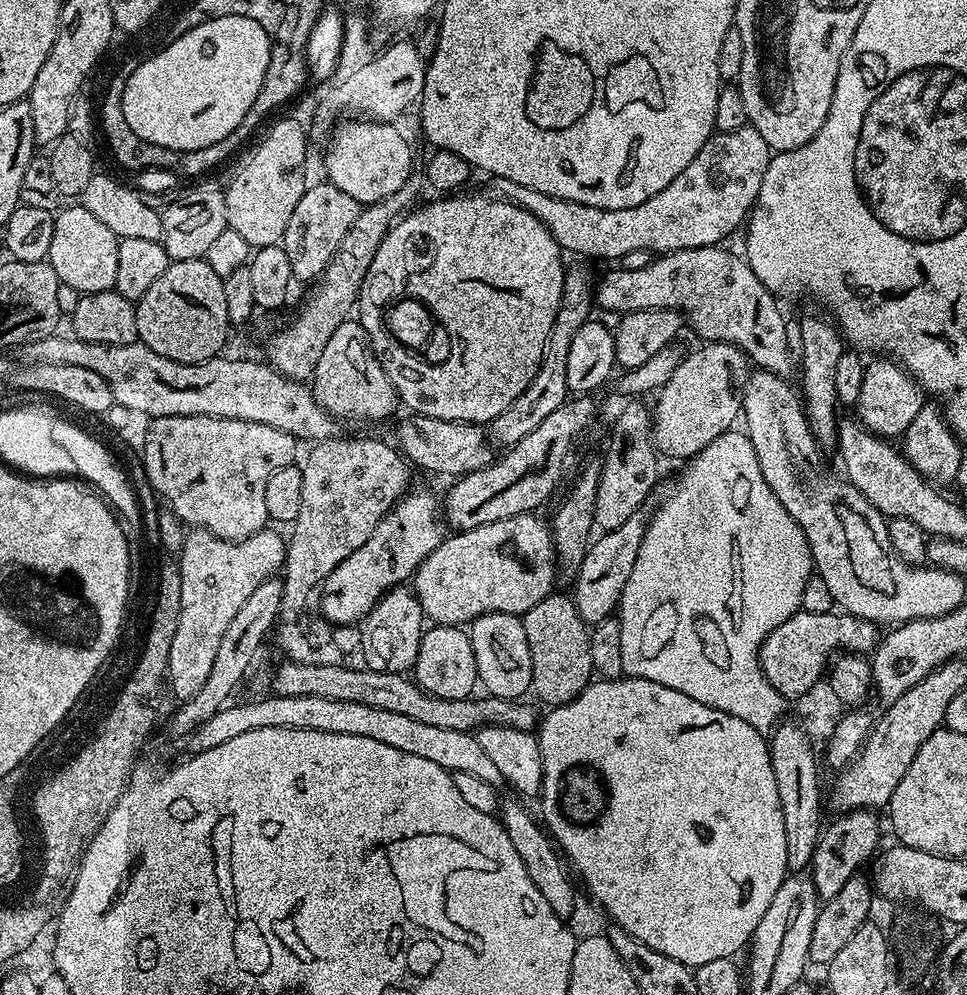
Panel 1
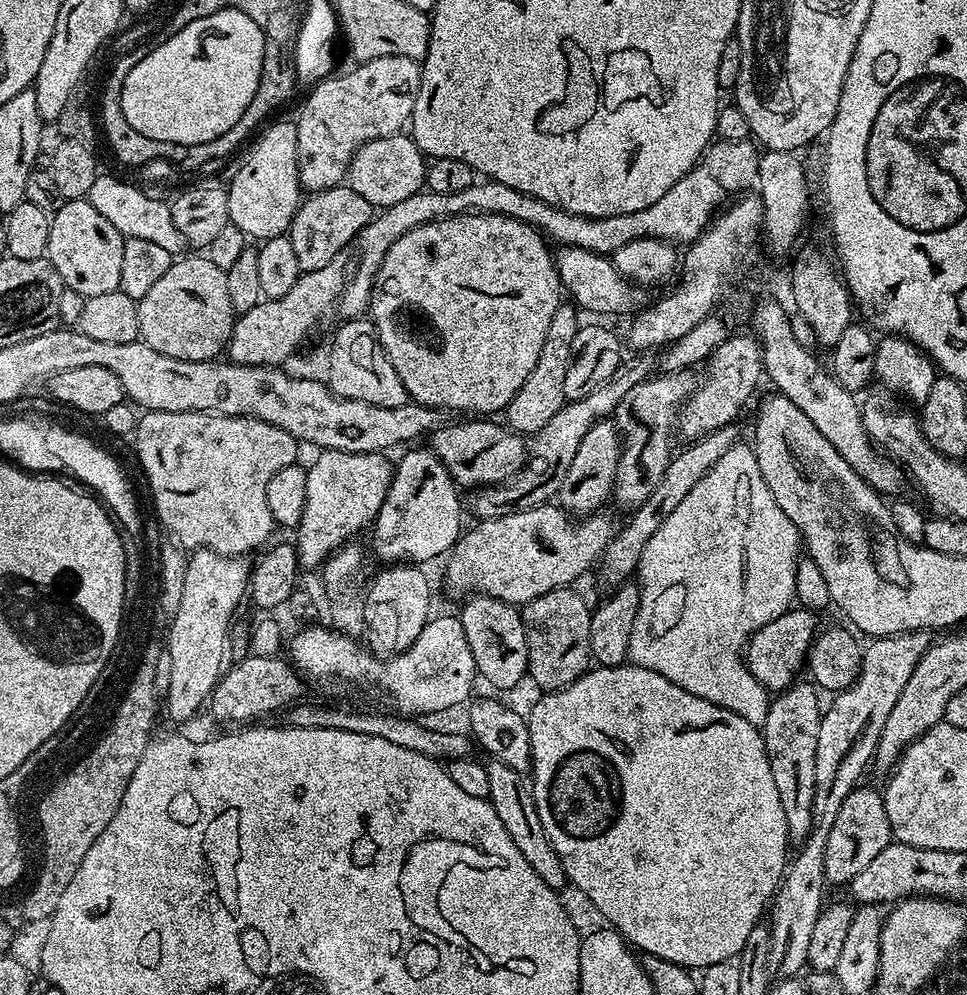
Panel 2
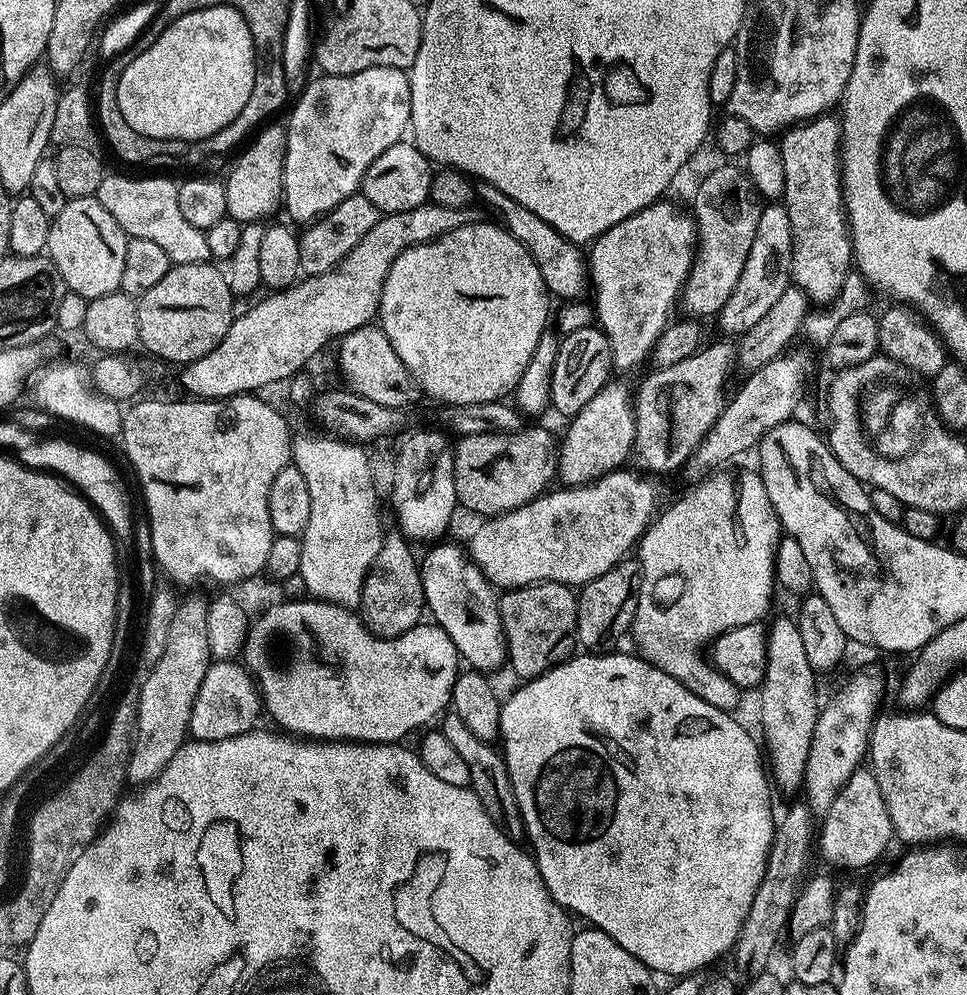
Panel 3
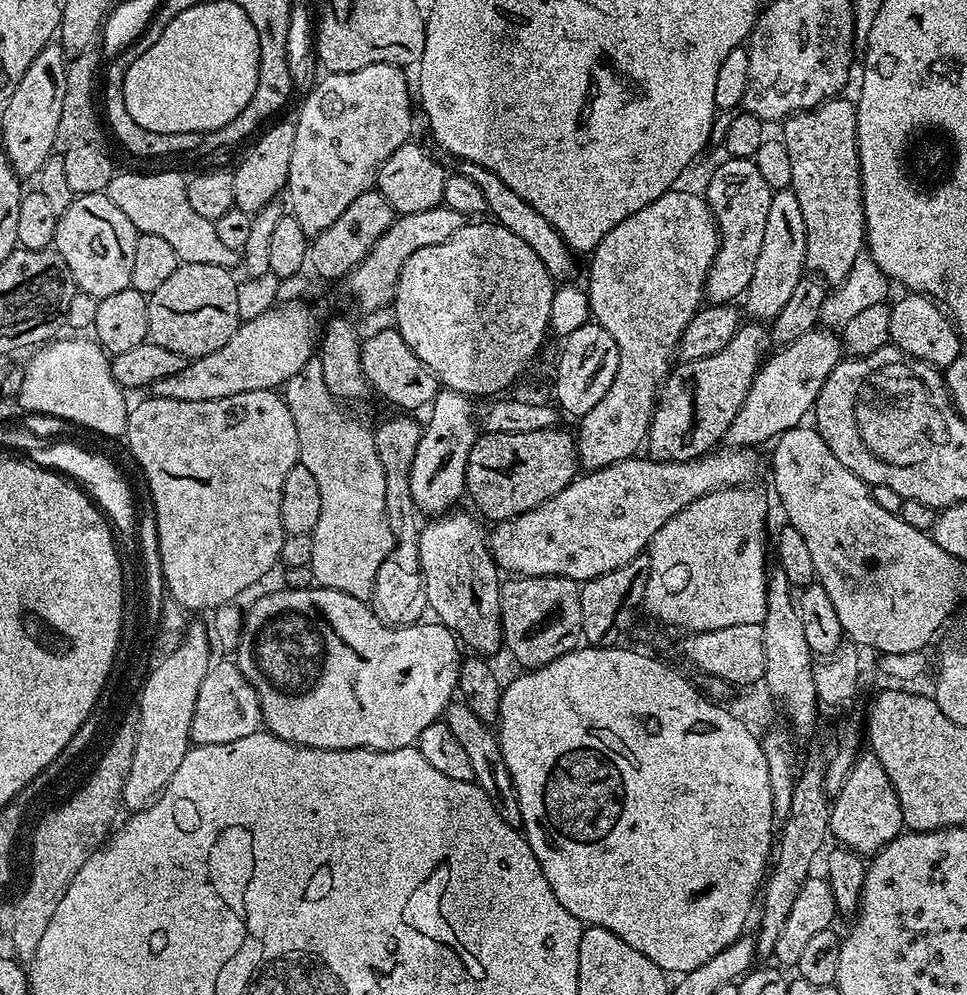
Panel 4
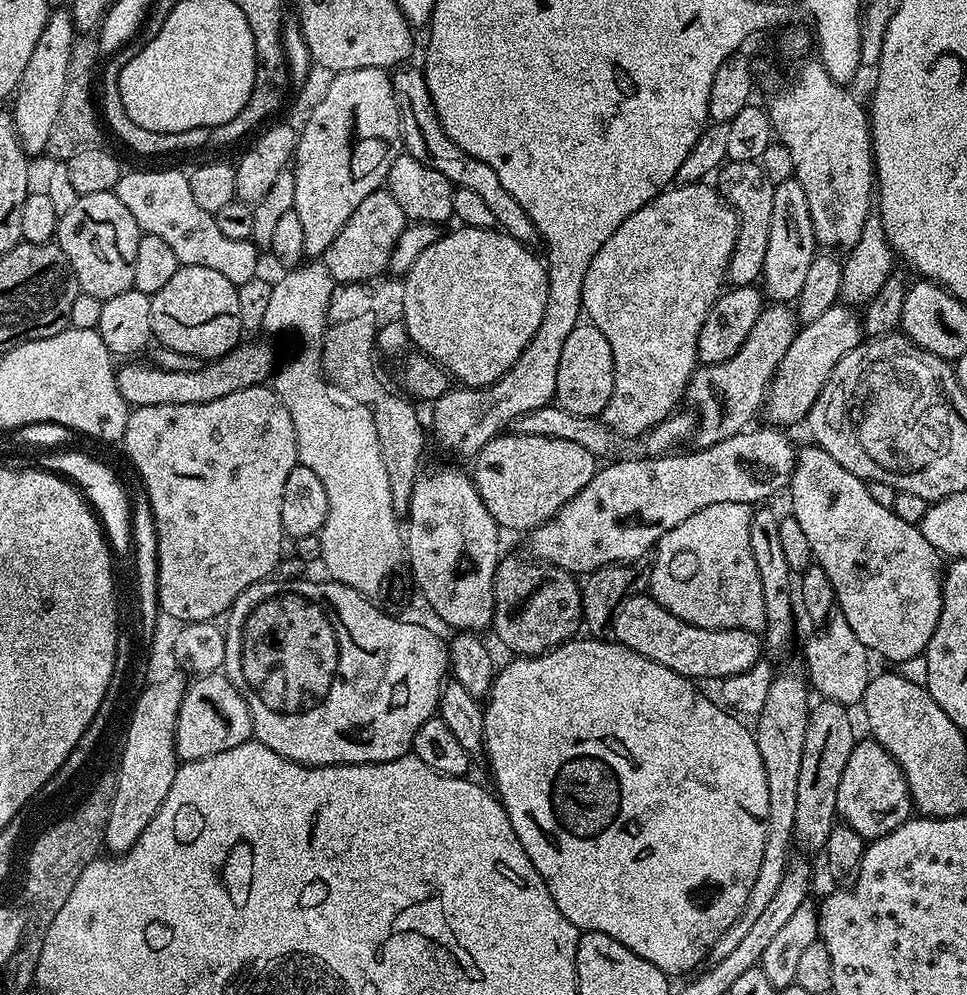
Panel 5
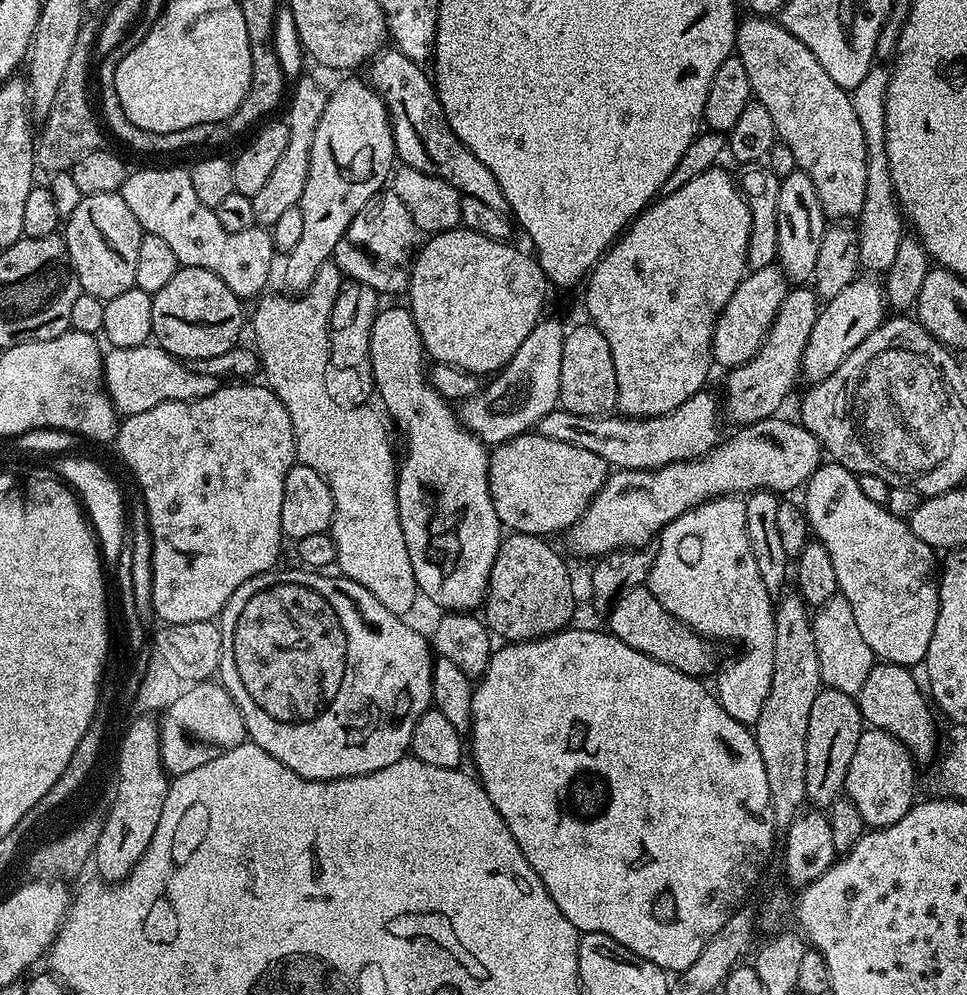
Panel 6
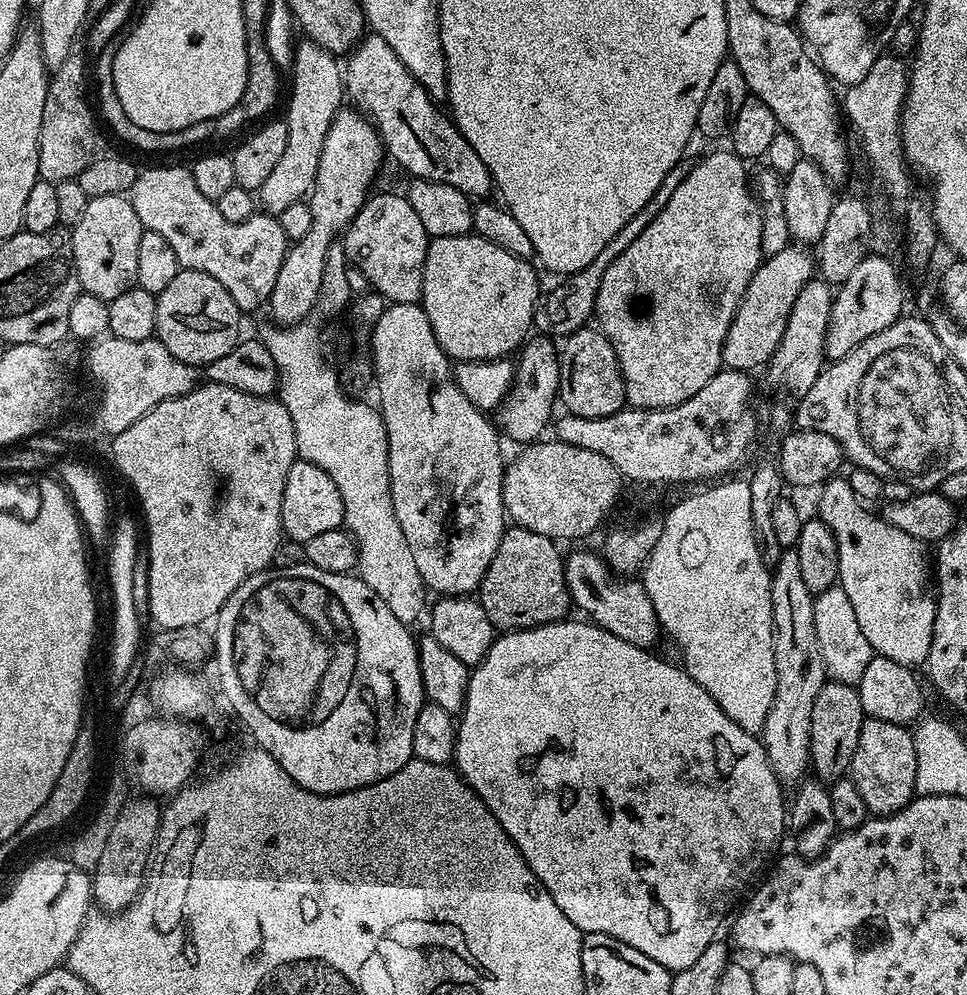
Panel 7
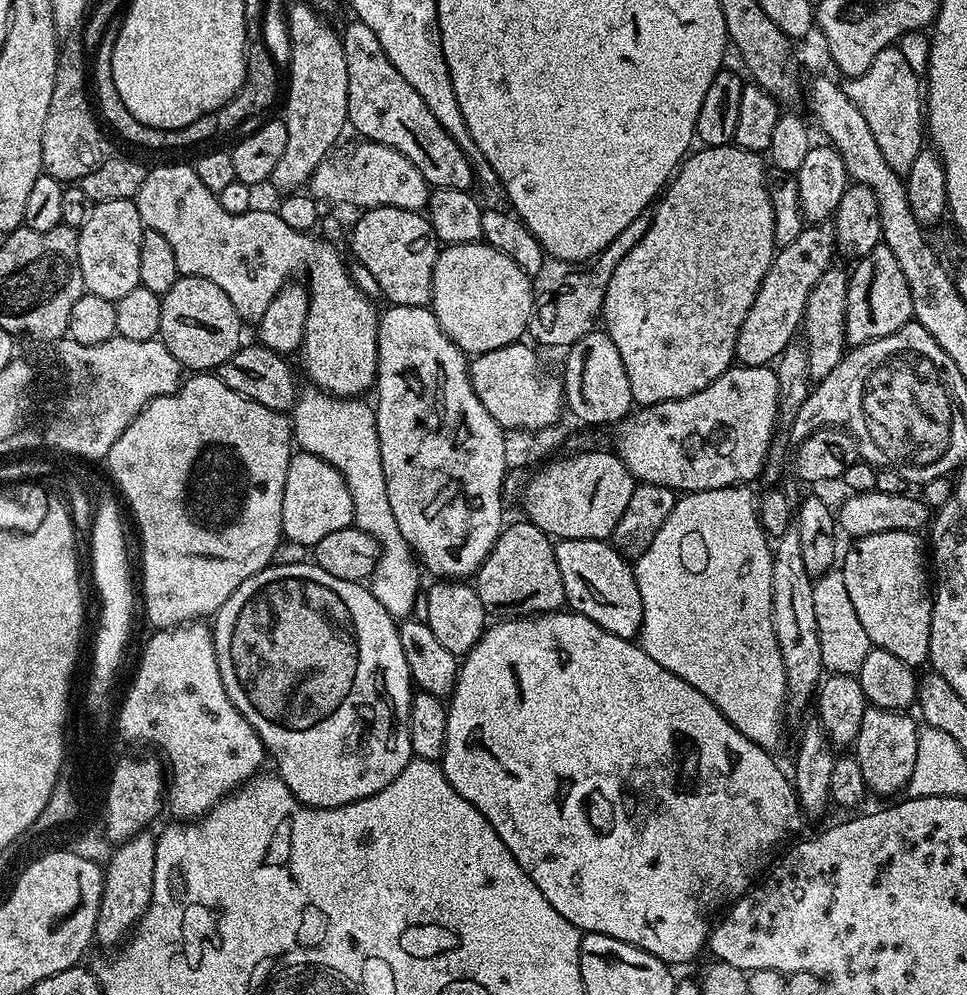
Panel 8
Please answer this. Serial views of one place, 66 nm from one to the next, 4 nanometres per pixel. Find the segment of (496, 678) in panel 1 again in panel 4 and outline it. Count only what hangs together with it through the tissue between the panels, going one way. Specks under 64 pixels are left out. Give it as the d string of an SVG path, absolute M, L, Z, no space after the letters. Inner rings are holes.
M457 510L449 511L447 514L441 515L433 524L423 526L422 531L419 533L419 549L420 549L420 576L423 580L425 598L427 600L427 607L430 612L436 616L435 619L441 624L445 624L455 636L457 636L459 643L463 645L465 649L473 648L473 653L486 654L482 652L496 652L501 651L502 648L502 633L500 631L500 585L502 583L501 577L498 575L498 569L492 562L492 555L488 553L488 546L485 543L486 536L480 528L467 516L464 512L456 512Z

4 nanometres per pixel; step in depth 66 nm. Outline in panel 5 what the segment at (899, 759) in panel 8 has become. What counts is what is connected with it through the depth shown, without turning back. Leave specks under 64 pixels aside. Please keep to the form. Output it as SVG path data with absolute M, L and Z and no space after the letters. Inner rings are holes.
M874 738L857 739L838 783L836 815L865 842L877 840L902 826L913 815L914 805L906 778L894 758Z

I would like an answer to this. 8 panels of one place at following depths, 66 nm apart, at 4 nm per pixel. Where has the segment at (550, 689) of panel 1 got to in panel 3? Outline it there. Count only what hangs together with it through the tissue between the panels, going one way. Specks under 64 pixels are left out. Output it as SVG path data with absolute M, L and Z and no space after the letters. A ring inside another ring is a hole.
M547 580L545 584L532 584L529 588L508 590L499 597L500 616L504 619L504 632L508 638L510 665L521 681L535 680L562 665L573 655L578 644L578 596L567 584Z

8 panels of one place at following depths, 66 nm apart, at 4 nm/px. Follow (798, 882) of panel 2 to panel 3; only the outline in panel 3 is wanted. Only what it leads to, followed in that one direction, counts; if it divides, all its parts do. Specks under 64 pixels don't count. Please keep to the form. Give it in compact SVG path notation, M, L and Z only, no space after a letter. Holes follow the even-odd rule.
M864 668L856 672L836 692L832 701L825 703L820 709L820 717L814 726L814 738L810 742L810 758L806 762L806 778L802 789L802 796L805 796L806 805L811 815L816 818L823 818L834 806L834 800L848 779L855 774L865 763L870 752L872 742L872 728L875 727L878 717L881 715L880 703L884 700L884 672L880 668Z

